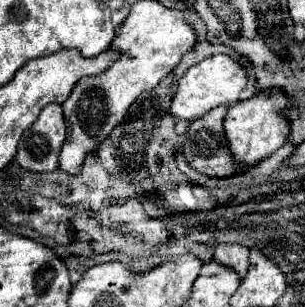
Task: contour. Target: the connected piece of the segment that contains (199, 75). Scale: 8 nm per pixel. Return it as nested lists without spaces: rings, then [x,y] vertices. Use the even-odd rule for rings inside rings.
[[[212,55],[200,61],[198,65],[190,67],[186,75],[180,79],[178,91],[172,99],[170,113],[176,115],[178,119],[194,121],[218,105],[226,105],[226,107],[234,105],[240,99],[240,93],[246,87],[246,83],[248,83],[246,67],[242,67],[238,61],[234,61],[228,55]]]

